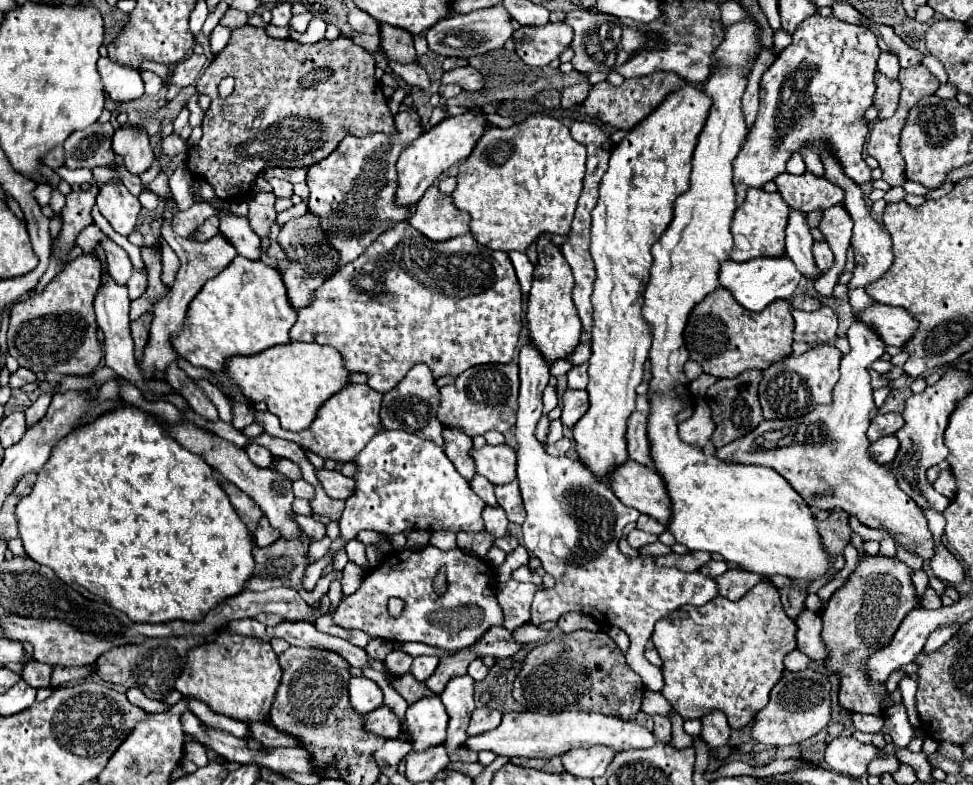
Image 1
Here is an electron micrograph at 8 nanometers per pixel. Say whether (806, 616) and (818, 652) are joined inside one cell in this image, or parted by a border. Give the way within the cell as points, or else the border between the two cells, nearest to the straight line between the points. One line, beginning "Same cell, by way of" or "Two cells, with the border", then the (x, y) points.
Same cell, by way of (812, 634)

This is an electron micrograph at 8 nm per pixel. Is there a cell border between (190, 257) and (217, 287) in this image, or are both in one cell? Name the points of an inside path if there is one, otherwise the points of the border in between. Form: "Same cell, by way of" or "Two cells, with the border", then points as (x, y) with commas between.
Two cells, with the border (183, 330), (183, 321), (193, 297), (199, 293), (209, 279), (216, 277), (223, 269), (226, 269), (227, 265), (230, 265), (231, 261), (238, 254)

